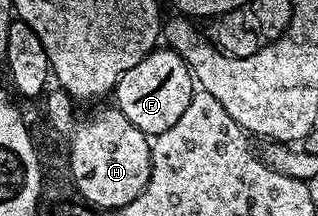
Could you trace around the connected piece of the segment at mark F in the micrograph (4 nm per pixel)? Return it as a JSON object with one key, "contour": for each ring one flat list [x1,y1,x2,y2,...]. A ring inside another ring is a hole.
{"contour":[[158,46,148,52,138,66,130,66,130,70,120,75,114,89,114,104,123,116,138,126,138,130,155,138,182,118,195,91,195,77,185,60,173,48]]}

